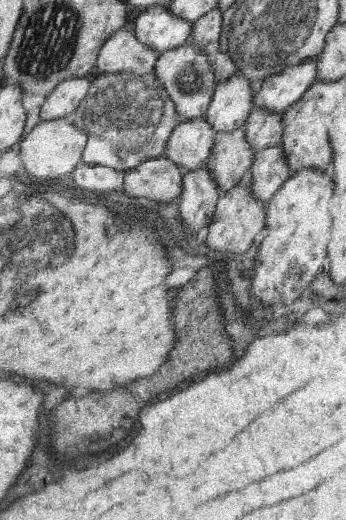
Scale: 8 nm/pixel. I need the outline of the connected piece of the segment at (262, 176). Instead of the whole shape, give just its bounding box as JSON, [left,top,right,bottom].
[248,146,291,203]

